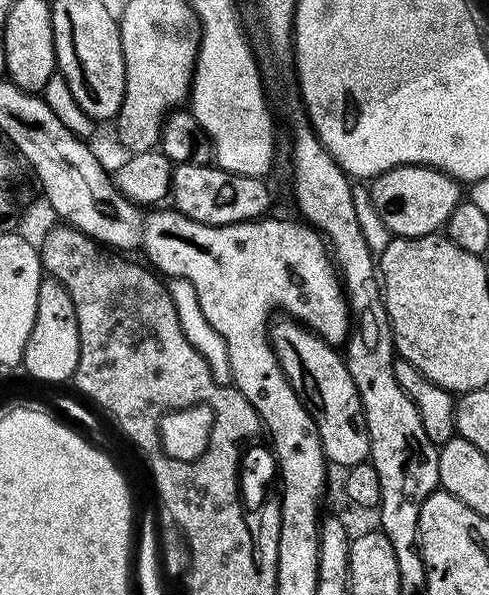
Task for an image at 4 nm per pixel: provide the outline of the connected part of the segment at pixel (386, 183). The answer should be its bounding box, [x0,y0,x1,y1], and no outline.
[371,166,462,238]

